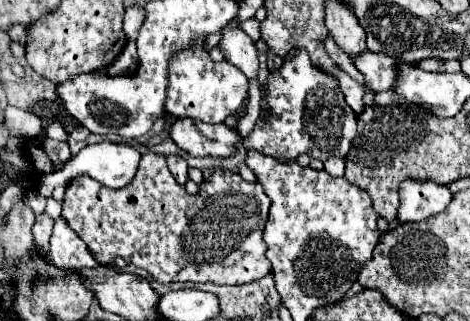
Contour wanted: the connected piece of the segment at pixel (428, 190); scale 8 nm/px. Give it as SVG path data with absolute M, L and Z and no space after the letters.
M403 180L399 186L401 204L397 211L399 224L403 222L421 222L429 216L445 210L453 198L447 186L439 186L435 182L417 182Z

